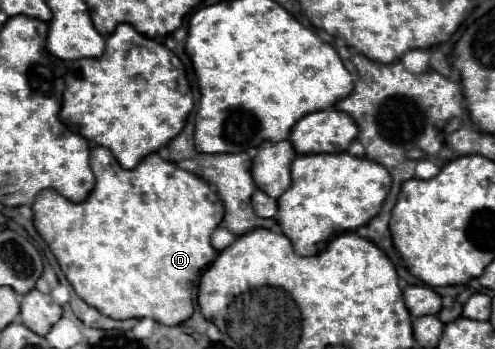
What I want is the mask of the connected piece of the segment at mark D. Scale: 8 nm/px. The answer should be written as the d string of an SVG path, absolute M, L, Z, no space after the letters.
M93 147L91 149L91 169L95 173L97 185L91 191L91 195L89 195L87 201L73 203L73 201L61 197L57 191L45 189L45 191L39 193L39 197L37 197L35 205L33 205L33 213L35 213L33 223L35 223L35 229L39 231L39 235L51 247L53 255L57 257L57 261L61 265L61 271L65 273L65 277L73 285L75 293L87 305L95 307L97 311L101 311L103 315L107 315L111 319L133 319L133 317L141 319L141 317L149 317L149 319L155 319L157 323L163 323L163 325L179 325L179 323L187 321L193 315L193 287L195 287L195 283L197 283L197 279L201 275L201 269L205 269L213 261L213 257L217 255L217 251L211 245L211 235L219 227L219 223L223 221L223 203L219 201L217 193L209 187L209 183L205 179L201 179L201 177L197 177L197 175L181 169L173 161L161 159L157 153L147 155L135 169L123 169L107 147Z

